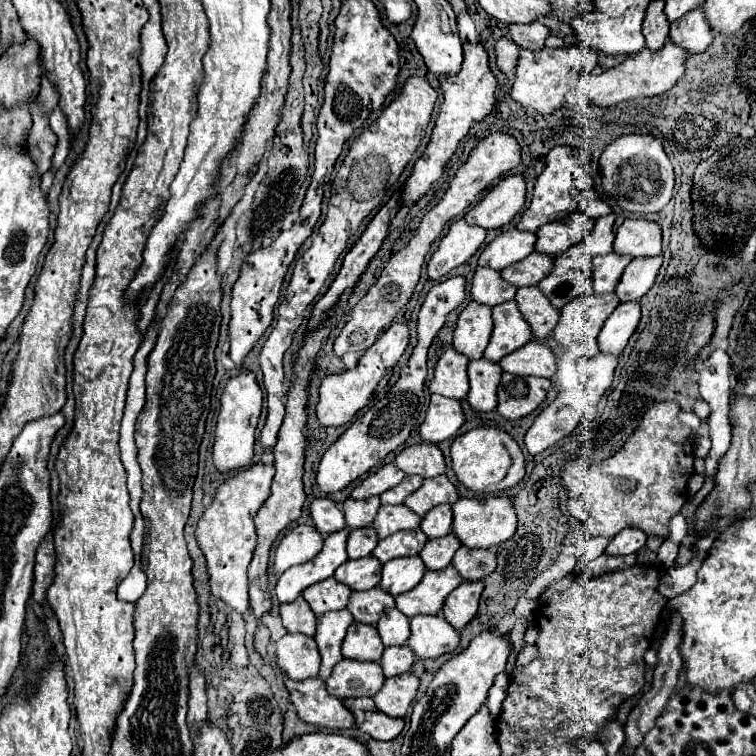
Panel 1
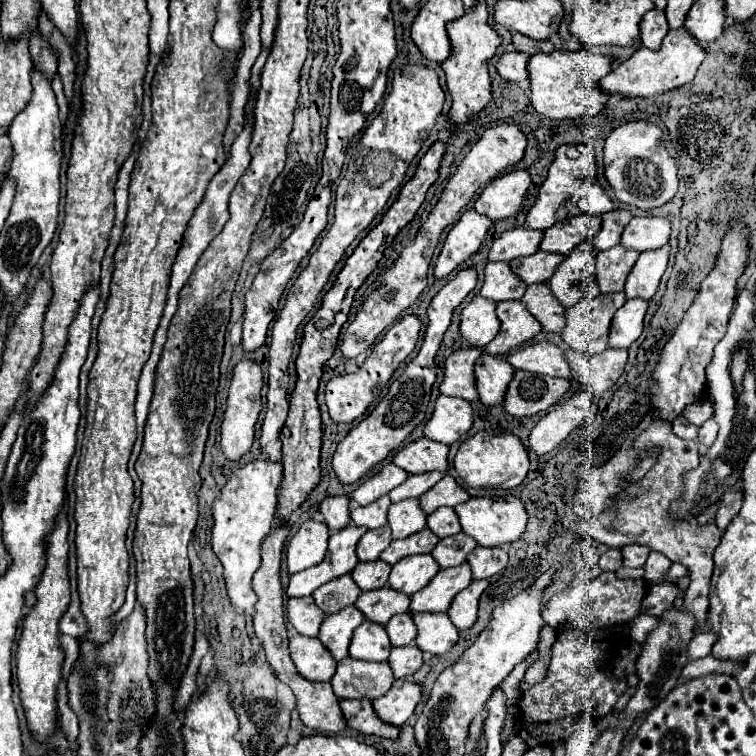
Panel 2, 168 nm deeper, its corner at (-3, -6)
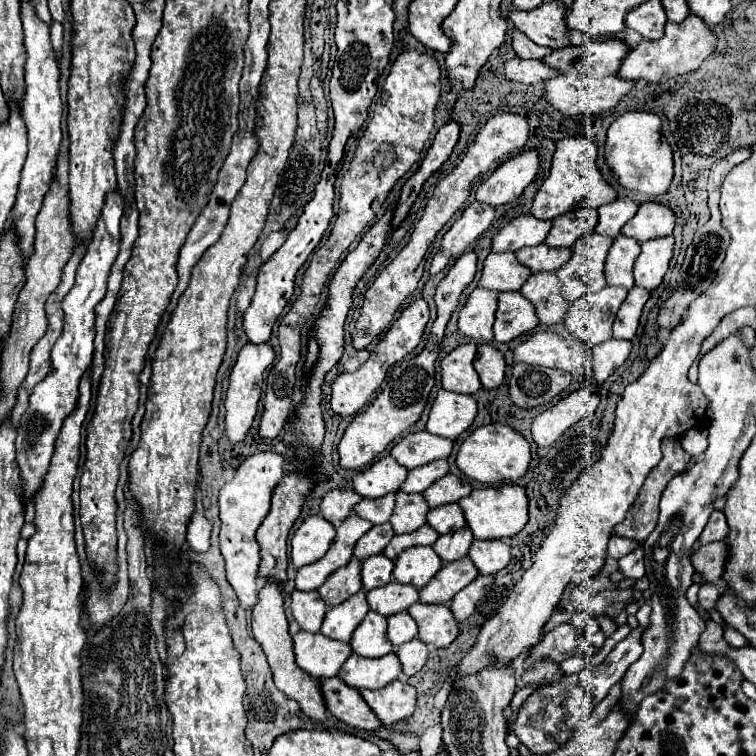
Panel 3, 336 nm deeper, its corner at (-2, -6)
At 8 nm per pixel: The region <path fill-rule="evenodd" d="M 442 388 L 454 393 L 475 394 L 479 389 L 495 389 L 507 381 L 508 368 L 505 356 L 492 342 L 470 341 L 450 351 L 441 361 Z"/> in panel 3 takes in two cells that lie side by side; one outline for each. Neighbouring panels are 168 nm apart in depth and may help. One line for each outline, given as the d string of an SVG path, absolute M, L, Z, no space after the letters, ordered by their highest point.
M470 341L450 351L441 361L442 388L454 393L475 394L482 389L474 360L478 343Z
M492 342L478 343L478 355L474 360L474 369L484 389L495 389L507 381L508 368L505 356Z

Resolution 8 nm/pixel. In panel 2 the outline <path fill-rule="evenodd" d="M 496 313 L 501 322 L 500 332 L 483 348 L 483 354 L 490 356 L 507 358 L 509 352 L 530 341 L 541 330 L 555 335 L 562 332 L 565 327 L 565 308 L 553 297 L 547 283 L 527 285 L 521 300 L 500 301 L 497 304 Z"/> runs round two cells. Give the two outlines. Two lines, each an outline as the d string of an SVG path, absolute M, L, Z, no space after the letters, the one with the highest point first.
M547 283L527 285L522 304L541 323L542 331L557 334L565 327L565 308L553 297Z
M522 300L500 301L496 313L500 319L500 332L483 348L483 354L507 358L509 352L530 341L540 333L542 326L524 307Z

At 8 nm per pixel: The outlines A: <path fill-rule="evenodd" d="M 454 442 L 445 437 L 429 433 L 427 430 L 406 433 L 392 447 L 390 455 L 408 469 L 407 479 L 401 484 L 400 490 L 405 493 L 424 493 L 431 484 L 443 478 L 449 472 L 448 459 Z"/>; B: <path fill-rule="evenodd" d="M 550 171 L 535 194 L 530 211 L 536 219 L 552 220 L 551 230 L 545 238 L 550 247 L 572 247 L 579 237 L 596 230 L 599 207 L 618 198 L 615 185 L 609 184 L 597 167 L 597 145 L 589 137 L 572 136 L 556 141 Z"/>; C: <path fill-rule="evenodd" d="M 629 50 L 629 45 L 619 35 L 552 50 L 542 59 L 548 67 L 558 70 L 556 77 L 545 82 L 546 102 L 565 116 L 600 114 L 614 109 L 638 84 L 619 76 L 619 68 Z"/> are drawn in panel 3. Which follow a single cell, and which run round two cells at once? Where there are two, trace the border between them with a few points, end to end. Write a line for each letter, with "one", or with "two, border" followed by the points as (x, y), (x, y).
A: two, border (446, 459), (438, 458), (408, 470)
B: two, border (597, 210), (591, 206), (581, 206), (559, 214), (552, 220)
C: one

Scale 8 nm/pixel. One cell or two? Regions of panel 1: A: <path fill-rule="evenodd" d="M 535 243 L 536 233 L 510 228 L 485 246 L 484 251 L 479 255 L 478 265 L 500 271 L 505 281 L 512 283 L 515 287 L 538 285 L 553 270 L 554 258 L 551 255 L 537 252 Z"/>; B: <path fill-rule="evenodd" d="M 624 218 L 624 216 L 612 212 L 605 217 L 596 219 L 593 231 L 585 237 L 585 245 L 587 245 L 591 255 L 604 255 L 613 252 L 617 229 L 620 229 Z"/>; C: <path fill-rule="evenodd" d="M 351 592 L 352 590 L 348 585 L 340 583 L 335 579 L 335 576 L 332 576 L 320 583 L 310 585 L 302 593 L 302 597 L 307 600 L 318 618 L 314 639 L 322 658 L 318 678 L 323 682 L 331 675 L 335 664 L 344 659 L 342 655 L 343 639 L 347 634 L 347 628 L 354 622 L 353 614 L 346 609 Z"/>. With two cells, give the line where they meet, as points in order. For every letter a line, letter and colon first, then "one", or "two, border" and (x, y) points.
A: two, border (535, 250), (505, 266), (500, 271)
B: one
C: two, border (345, 608), (324, 612), (318, 618)

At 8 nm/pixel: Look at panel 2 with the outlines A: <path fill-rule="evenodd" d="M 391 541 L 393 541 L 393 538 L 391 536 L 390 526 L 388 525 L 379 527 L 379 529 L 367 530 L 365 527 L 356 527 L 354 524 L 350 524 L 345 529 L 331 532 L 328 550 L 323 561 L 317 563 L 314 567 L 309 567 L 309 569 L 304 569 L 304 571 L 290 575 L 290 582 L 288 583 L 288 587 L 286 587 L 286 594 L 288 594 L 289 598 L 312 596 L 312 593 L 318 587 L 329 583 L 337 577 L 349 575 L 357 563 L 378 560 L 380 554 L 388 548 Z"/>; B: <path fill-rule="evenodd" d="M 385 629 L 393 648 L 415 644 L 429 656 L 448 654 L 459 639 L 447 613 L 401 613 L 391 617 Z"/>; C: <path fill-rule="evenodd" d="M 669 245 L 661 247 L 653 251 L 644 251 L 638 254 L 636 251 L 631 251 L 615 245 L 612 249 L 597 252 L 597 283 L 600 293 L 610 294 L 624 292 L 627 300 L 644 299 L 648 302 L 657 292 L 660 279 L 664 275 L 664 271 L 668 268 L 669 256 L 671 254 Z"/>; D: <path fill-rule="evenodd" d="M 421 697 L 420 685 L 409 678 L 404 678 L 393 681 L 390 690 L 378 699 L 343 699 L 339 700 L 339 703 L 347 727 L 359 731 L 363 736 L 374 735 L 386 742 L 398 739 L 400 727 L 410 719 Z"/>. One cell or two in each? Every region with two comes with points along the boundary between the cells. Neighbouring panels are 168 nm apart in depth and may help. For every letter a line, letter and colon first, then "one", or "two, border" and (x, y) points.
A: two, border (367, 530), (357, 541), (356, 555), (359, 561)
B: two, border (412, 614), (411, 619), (416, 628), (415, 643)
C: two, border (639, 254), (625, 278), (623, 291)
D: two, border (372, 700), (372, 708), (375, 713), (382, 720), (399, 728)

